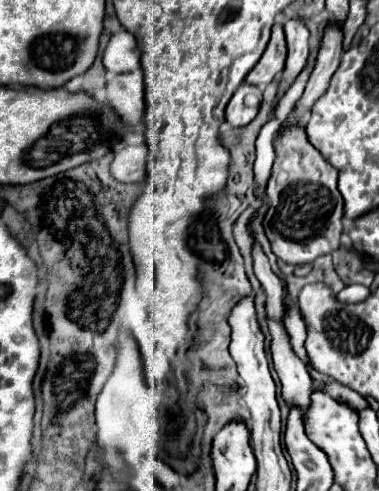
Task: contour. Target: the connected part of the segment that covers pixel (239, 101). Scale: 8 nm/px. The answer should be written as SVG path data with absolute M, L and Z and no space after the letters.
M243 82L225 108L225 120L233 128L247 126L257 116L259 104L261 104L261 90L257 86L249 86Z

